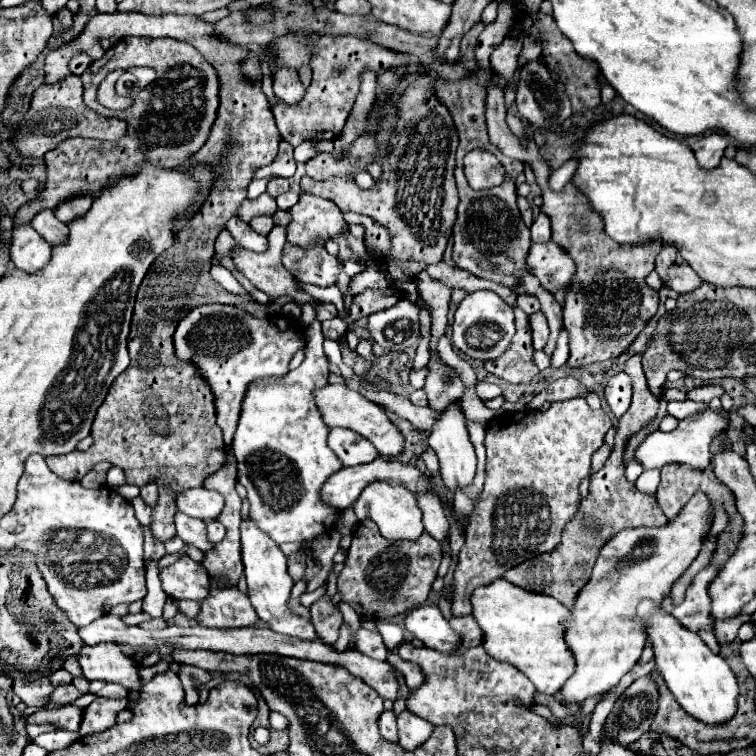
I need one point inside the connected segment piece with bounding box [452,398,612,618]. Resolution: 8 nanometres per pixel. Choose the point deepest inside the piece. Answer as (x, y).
(536, 460)

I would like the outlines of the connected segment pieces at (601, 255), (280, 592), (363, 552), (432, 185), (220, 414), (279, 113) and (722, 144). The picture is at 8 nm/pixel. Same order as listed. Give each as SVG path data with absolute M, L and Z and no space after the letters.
M494 74L488 80L486 88L486 126L490 142L496 144L504 156L518 158L520 162L528 162L532 166L536 182L542 188L542 212L552 222L552 242L568 250L578 266L564 304L564 330L568 332L570 344L570 358L566 366L574 368L622 354L644 328L646 320L658 310L658 292L648 288L644 278L648 272L654 270L654 260L662 248L660 240L638 246L616 244L608 234L604 234L602 218L588 206L588 200L572 184L566 184L562 192L552 192L548 188L550 168L546 160L538 154L537 145L534 144L534 132L525 127L528 143L524 147L506 126L504 90L496 84Z
M250 518L242 520L240 532L242 532L242 562L244 562L246 582L248 582L248 598L254 606L256 614L262 620L266 620L272 630L276 630L280 634L302 640L316 639L314 626L310 624L310 620L298 618L288 612L286 604L288 604L294 582L286 572L286 556L282 554L282 550L276 546L276 542L270 536L266 536L266 532L260 532L260 528L256 528L254 520L250 520Z
M362 520L354 528L352 546L348 548L344 570L338 574L338 592L360 616L374 620L392 618L404 614L422 604L438 574L442 560L440 542L422 532L420 540L388 540L384 538L372 520Z
M432 72L410 78L398 104L400 120L396 124L396 134L390 140L390 154L382 164L382 180L372 190L362 190L348 178L318 182L310 176L302 176L300 180L302 192L332 200L342 212L368 214L378 224L386 226L392 238L392 254L388 260L400 264L412 276L422 272L424 264L442 260L458 208L458 190L454 182L458 134L450 110L434 94L434 82L436 76Z
M204 304L192 308L192 312L180 320L174 334L178 360L192 362L214 394L216 422L224 432L226 448L232 444L246 386L256 378L286 374L294 352L304 346L300 324L290 324L284 316L256 318L230 304Z
M320 36L312 50L312 84L304 98L294 106L286 106L280 100L276 106L272 106L282 138L292 146L300 146L306 140L334 140L340 136L352 104L360 92L362 72L382 72L386 68L404 68L408 64L408 54L392 52L358 36Z
M712 132L708 136L702 136L696 146L694 146L694 154L696 154L696 160L702 168L710 170L710 168L716 168L716 164L720 164L720 158L724 156L724 148L726 148L728 140L724 134L718 134L718 132Z

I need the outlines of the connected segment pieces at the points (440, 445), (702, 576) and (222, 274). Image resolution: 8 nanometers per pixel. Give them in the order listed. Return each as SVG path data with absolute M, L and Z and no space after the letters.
M450 404L444 410L442 418L438 420L438 424L434 426L432 434L428 436L428 444L438 454L440 476L442 476L444 486L450 492L456 492L456 490L466 488L466 486L472 484L472 480L476 476L476 456L474 456L474 448L472 448L472 444L468 440L468 430L466 430L466 424L464 424L464 416L462 416L462 412L454 404Z
M704 568L700 570L690 588L686 590L686 600L680 606L674 606L672 616L676 616L678 622L682 622L692 632L698 632L700 628L712 630L712 614L710 614L710 598L708 598L708 584L714 580L718 568Z
M212 266L210 268L210 274L212 274L212 280L216 280L220 286L224 286L228 292L234 292L234 294L240 294L240 296L246 296L248 292L240 286L240 282L232 276L232 272L224 266Z

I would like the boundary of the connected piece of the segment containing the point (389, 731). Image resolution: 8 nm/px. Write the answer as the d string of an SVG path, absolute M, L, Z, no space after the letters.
M384 710L380 716L380 734L390 740L390 742L398 742L398 734L396 734L396 718L390 710Z

